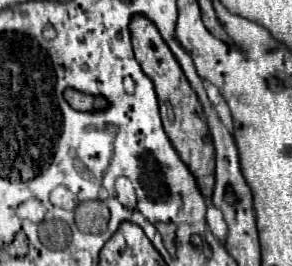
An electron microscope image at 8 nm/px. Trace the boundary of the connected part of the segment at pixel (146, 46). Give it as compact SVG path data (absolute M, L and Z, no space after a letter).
M133 16L129 24L131 32L131 44L135 58L141 66L141 70L153 80L155 90L157 90L157 100L159 100L159 110L163 118L163 128L173 144L173 148L179 152L181 160L191 168L191 172L197 178L197 184L203 192L205 198L213 194L213 184L215 184L215 150L213 150L213 140L207 128L207 120L203 114L203 108L197 100L195 90L189 86L179 62L175 60L173 52L161 38L157 26L145 18L145 16Z

